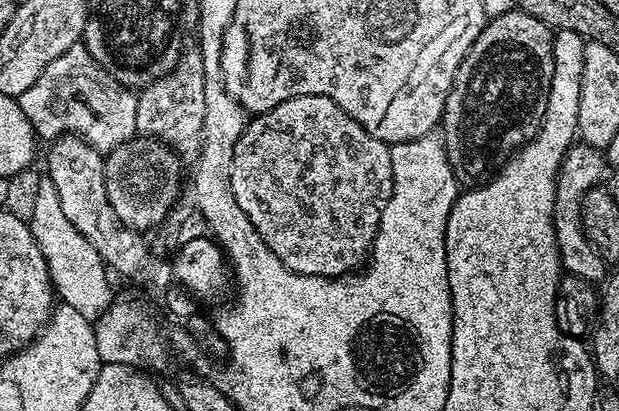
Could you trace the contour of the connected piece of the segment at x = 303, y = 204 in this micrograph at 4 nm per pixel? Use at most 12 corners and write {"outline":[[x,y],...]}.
{"outline":[[336,101],[255,114],[236,205],[301,275],[370,258],[390,147]]}

